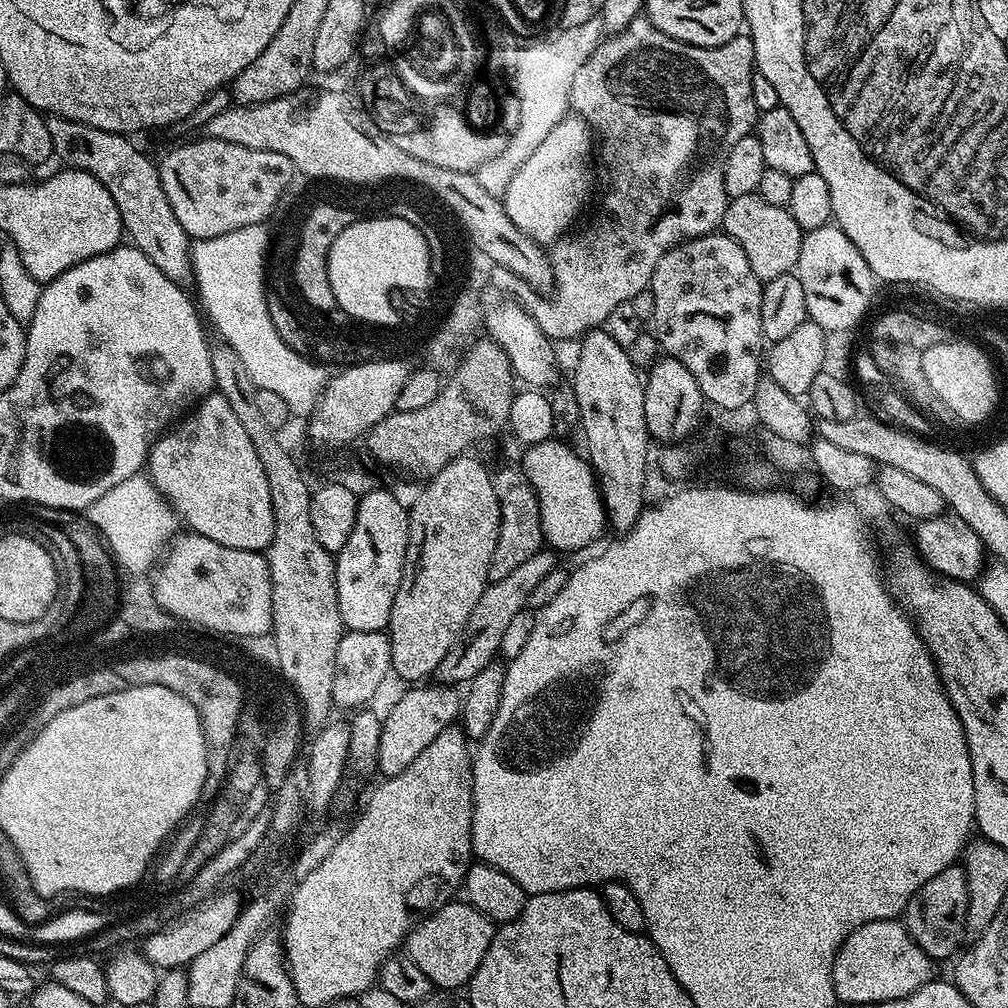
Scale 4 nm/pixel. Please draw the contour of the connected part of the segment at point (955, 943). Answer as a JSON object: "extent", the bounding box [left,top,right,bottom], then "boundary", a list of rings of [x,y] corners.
{"extent":[902,862,968,961],"boundary":[[[954,862],[946,870],[942,870],[942,874],[934,874],[934,878],[930,878],[926,886],[917,890],[904,907],[902,923],[910,938],[914,938],[918,946],[922,946],[922,950],[932,961],[951,961],[961,951],[960,943],[968,928],[968,876],[963,867]]]}

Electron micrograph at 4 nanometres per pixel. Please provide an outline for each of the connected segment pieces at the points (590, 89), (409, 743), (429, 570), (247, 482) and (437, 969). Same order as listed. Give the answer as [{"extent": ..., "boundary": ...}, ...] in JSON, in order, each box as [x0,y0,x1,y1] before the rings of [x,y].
[{"extent":[530,14,758,342],"boundary":[[[641,14],[626,26],[626,30],[609,35],[601,39],[600,45],[582,62],[578,75],[574,78],[574,86],[570,86],[570,98],[568,99],[571,111],[588,123],[589,128],[598,137],[598,164],[604,167],[604,184],[608,189],[604,192],[604,213],[597,218],[596,224],[584,228],[581,232],[573,231],[565,234],[555,241],[550,248],[550,261],[552,264],[552,278],[554,289],[552,300],[543,300],[543,295],[536,294],[530,303],[530,311],[538,326],[548,339],[553,342],[568,340],[571,336],[583,337],[589,330],[596,330],[603,325],[605,318],[614,310],[614,306],[627,300],[635,301],[640,291],[647,289],[652,282],[652,275],[658,266],[658,262],[664,253],[684,243],[686,240],[694,240],[697,236],[707,236],[715,233],[721,227],[724,219],[724,211],[728,208],[730,197],[726,194],[726,178],[724,167],[726,166],[726,154],[730,154],[730,146],[736,145],[742,138],[746,138],[755,129],[758,113],[752,101],[752,78],[756,66],[754,58],[754,42],[752,37],[741,34],[730,38],[722,46],[694,46],[686,42],[678,42],[670,38],[670,34],[662,34],[662,30],[655,28],[647,15]]]},{"extent":[374,682,462,778],"boundary":[[[430,682],[421,683],[419,686],[412,686],[408,693],[389,710],[388,716],[383,717],[382,738],[378,738],[378,754],[374,761],[375,767],[380,767],[380,776],[387,778],[394,774],[402,774],[442,730],[453,727],[457,723],[462,711],[462,696],[455,687],[433,684]]]},{"extent":[387,454,501,682],"boundary":[[[472,454],[455,456],[421,488],[424,489],[417,494],[416,501],[410,504],[404,573],[398,594],[394,594],[387,627],[392,672],[404,680],[412,680],[408,682],[427,681],[460,639],[470,610],[474,610],[478,598],[482,598],[482,590],[490,583],[490,558],[494,558],[494,546],[498,546],[500,525],[501,493],[492,485],[487,466],[475,460]]]},{"extent":[146,394,274,553],"boundary":[[[219,394],[205,396],[184,419],[165,431],[148,452],[146,472],[153,486],[172,505],[177,517],[188,523],[185,525],[191,531],[222,546],[263,553],[272,543],[274,510],[270,502],[270,482],[266,482],[266,470],[262,470],[262,462],[258,462],[258,450],[254,450],[250,434],[246,434],[242,422],[238,422],[238,414],[234,414],[230,402]]]},{"extent":[406,902,494,990],"boundary":[[[467,902],[443,904],[437,912],[425,916],[411,932],[406,941],[406,955],[430,978],[433,986],[440,990],[460,990],[472,981],[490,942],[494,925],[474,906]]]}]

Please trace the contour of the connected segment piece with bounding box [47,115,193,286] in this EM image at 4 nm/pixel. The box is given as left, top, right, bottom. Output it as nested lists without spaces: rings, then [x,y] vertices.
[[[49,115],[47,121],[55,159],[60,159],[61,165],[94,174],[94,178],[110,190],[110,198],[114,198],[118,206],[127,239],[167,278],[181,286],[187,285],[187,280],[193,279],[193,245],[186,230],[182,230],[182,222],[178,222],[178,218],[174,218],[174,210],[170,210],[166,190],[162,190],[160,169],[154,160],[139,152],[128,141],[131,139],[119,132],[98,130],[61,116]]]

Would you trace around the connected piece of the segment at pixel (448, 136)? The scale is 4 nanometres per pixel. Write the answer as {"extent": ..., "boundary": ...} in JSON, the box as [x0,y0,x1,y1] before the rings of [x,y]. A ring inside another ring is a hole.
{"extent":[358,63,508,170],"boundary":[[[387,63],[376,64],[373,68],[368,68],[360,76],[360,89],[358,95],[371,112],[374,122],[385,132],[387,128],[392,128],[392,132],[400,132],[400,144],[404,144],[406,154],[414,154],[422,162],[430,162],[432,166],[442,166],[442,170],[450,168],[481,168],[487,160],[493,160],[506,146],[508,136],[500,133],[500,130],[491,130],[487,136],[478,137],[474,128],[468,124],[468,119],[463,111],[456,112],[451,106],[445,106],[440,111],[440,116],[424,128],[424,132],[412,132],[408,128],[409,120],[404,120],[404,128],[396,124],[396,120],[388,120],[388,108],[392,104],[414,104],[414,97],[405,84],[400,81],[400,77]]]}

